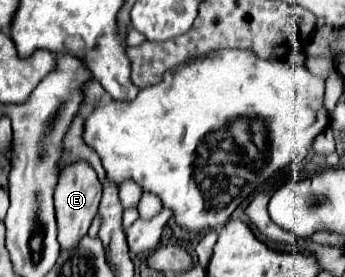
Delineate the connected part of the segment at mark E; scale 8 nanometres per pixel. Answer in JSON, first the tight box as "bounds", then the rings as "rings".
{"bounds":[55,161,101,249],"rings":[[[79,161],[61,171],[61,177],[59,177],[59,183],[55,189],[55,211],[57,211],[61,249],[77,247],[77,243],[87,235],[91,221],[97,215],[99,201],[101,201],[101,183],[99,183],[95,171],[85,161]]]}

